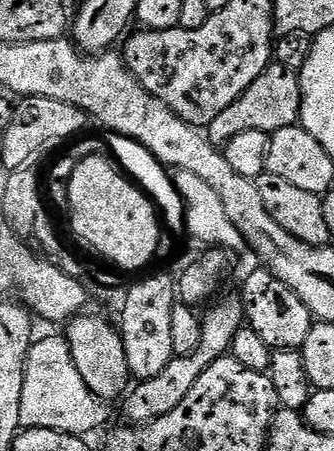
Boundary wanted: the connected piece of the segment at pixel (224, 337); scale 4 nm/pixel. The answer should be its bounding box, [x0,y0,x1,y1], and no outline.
[121,297,246,424]

